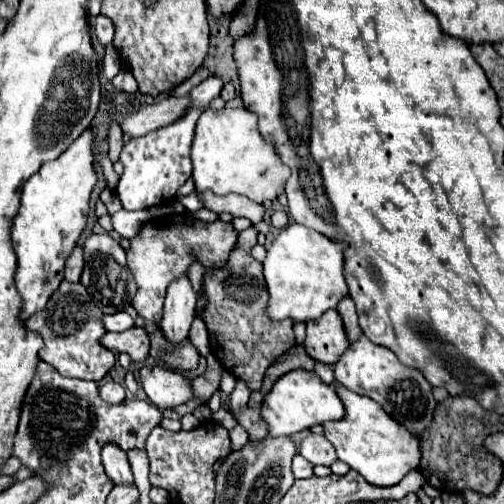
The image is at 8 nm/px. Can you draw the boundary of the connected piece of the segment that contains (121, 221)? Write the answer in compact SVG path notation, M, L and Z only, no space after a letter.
M120 210L116 214L112 214L112 224L114 230L130 240L138 234L138 230L152 218L152 210L136 210L136 212L128 212L128 210Z

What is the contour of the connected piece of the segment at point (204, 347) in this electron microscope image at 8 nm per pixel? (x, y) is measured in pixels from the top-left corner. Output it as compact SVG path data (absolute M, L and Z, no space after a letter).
M194 318L188 340L198 348L198 352L200 352L202 356L208 356L208 354L210 354L210 346L208 346L208 330L206 330L206 324L204 324L200 318Z

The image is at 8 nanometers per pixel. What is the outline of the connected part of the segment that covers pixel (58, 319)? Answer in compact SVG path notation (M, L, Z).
M64 282L60 288L50 296L50 302L46 304L46 310L40 310L38 314L32 314L26 320L26 326L44 338L44 348L40 350L40 360L52 364L62 376L68 378L80 378L80 380L102 380L108 370L114 366L116 356L108 348L100 344L100 338L104 336L102 316L94 302L90 302L88 290L80 282Z

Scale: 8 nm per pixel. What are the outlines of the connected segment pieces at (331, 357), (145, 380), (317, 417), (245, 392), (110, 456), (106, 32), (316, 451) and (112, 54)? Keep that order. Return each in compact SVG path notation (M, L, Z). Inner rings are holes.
M326 310L326 314L322 314L316 322L310 320L302 346L306 346L306 352L316 362L336 364L348 348L348 338L338 312Z
M142 366L138 380L146 390L146 396L160 410L176 408L194 398L190 380L174 370L160 366Z
M294 370L290 374L284 374L274 384L270 394L264 398L262 406L262 418L268 422L268 432L272 436L292 436L296 432L312 428L314 424L324 424L328 420L342 420L344 414L346 410L334 386L322 382L316 372L306 370Z
M236 380L236 388L234 388L232 396L230 396L230 406L232 406L234 410L244 408L246 402L248 402L248 396L250 396L250 388L246 386L246 382Z
M106 444L102 448L102 464L106 468L106 474L114 480L114 484L126 484L126 482L134 480L126 452L120 446Z
M98 16L96 18L96 36L98 36L98 40L106 46L106 44L110 44L112 42L112 36L114 36L114 22L110 22L110 18L106 18L106 16Z
M308 434L302 444L300 444L300 454L312 462L312 464L322 464L322 466L330 466L338 460L334 446L318 434Z
M110 44L110 46L106 46L106 56L102 60L102 74L104 74L104 78L112 80L118 72L120 72L120 54L114 48L114 44Z

